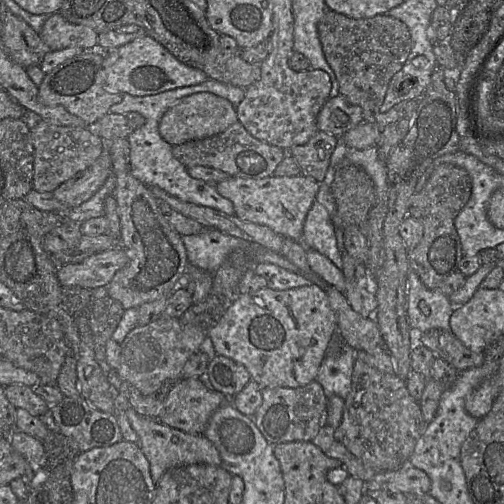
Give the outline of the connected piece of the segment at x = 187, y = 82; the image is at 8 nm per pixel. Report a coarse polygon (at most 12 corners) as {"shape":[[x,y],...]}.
{"shape":[[148,35],[104,51],[108,91],[148,96],[209,78]]}

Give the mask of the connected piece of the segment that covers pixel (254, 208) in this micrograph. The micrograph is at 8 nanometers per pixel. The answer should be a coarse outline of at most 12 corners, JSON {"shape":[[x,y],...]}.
{"shape":[[229,177],[215,188],[240,220],[302,242],[320,183]]}

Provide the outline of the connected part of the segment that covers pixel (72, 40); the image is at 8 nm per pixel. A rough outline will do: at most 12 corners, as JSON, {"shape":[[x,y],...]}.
{"shape":[[51,14],[40,32],[50,50],[96,49],[98,33]]}

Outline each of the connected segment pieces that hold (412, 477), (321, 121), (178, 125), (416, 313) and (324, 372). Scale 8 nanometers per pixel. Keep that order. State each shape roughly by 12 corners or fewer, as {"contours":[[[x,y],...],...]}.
{"contours":[[[405,463],[365,482],[365,490],[429,494],[431,480]],[[345,96],[329,97],[318,131],[343,136],[364,122]],[[209,92],[182,98],[159,131],[172,146],[214,136],[236,108]],[[407,275],[407,317],[414,338],[450,330],[448,296]],[[356,351],[328,352],[315,378],[327,398],[351,392]]]}

